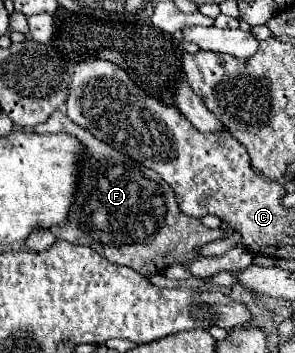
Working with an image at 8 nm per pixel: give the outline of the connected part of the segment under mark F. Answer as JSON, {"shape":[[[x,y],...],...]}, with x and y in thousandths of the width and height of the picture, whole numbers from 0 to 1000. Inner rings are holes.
{"shape":[[[210,312],[176,317],[169,340],[129,351],[115,374],[224,374],[258,385],[285,414],[237,612],[224,635],[176,646],[197,680],[319,703],[386,748],[441,754],[481,782],[515,782],[556,771],[583,748],[664,731],[671,720],[658,708],[671,697],[753,674],[753,652],[712,652],[685,640],[671,618],[624,612],[603,595],[583,533],[556,521],[536,493],[447,459],[366,408],[346,408],[278,357],[258,357]]]}

